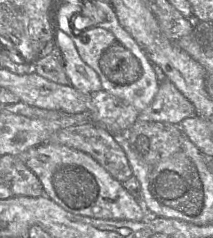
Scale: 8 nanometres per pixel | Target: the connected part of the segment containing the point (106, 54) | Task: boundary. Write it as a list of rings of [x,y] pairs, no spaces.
[[[117,40],[102,52],[99,66],[103,74],[117,85],[132,84],[142,76],[139,60]]]

